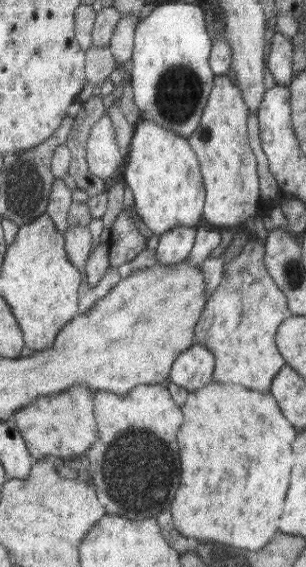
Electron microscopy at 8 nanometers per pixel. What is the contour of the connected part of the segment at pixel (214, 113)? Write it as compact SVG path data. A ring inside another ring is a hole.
M218 74L216 89L206 109L201 127L189 138L202 161L208 187L206 218L213 224L233 226L256 218L261 207L262 177L259 158L252 144L252 109L241 90L228 74Z

